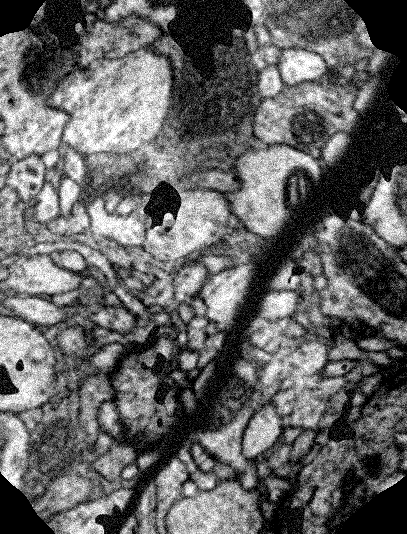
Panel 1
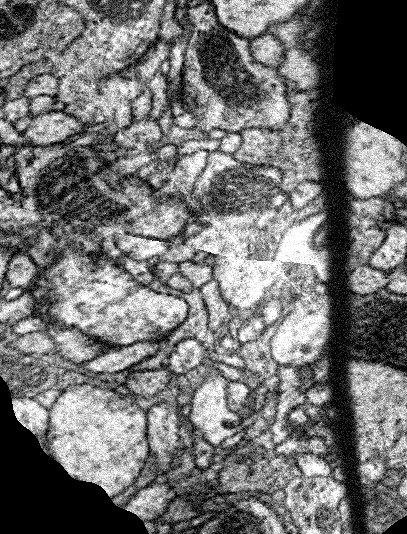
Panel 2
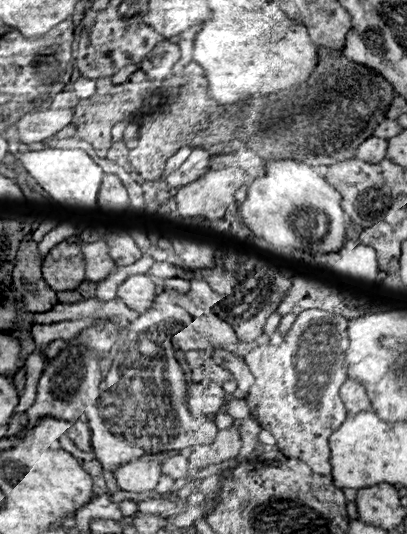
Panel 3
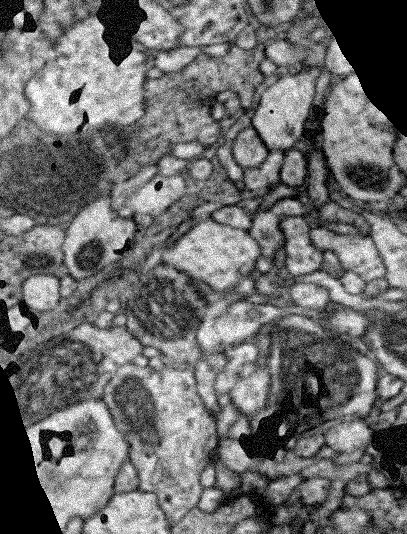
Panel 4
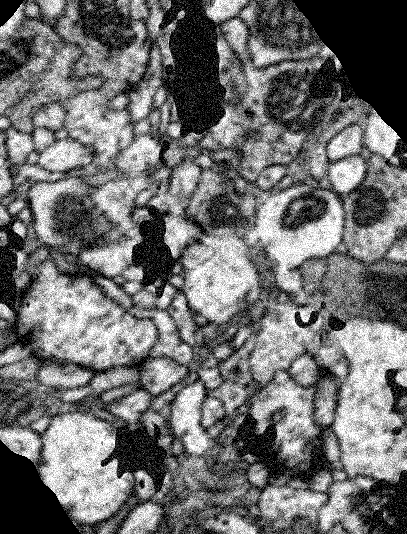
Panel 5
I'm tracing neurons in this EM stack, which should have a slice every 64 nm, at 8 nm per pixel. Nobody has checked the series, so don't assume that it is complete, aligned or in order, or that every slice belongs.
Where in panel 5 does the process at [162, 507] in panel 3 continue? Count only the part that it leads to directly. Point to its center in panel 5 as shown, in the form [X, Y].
[19, 146]

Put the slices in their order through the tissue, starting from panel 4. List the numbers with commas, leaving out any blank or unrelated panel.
4, 3, 1, 2, 5

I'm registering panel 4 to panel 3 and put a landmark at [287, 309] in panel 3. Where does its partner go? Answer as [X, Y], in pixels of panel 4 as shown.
[140, 353]

